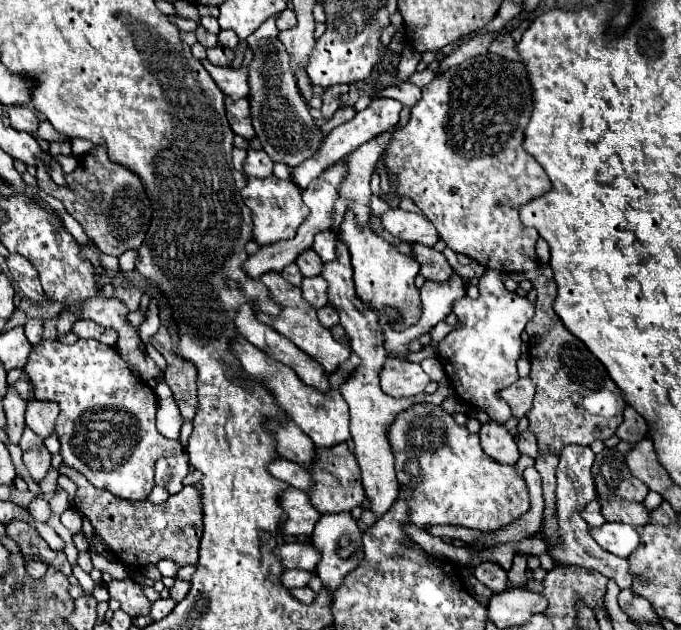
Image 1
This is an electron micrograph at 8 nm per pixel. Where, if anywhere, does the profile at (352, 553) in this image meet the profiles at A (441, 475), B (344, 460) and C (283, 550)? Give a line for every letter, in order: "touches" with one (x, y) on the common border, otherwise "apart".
A: apart
B: touches (336, 512)
C: touches (318, 553)

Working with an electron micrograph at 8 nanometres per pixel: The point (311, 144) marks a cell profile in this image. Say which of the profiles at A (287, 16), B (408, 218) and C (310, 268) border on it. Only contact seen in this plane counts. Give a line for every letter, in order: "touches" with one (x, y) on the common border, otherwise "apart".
A: touches (276, 23)
B: apart
C: apart

